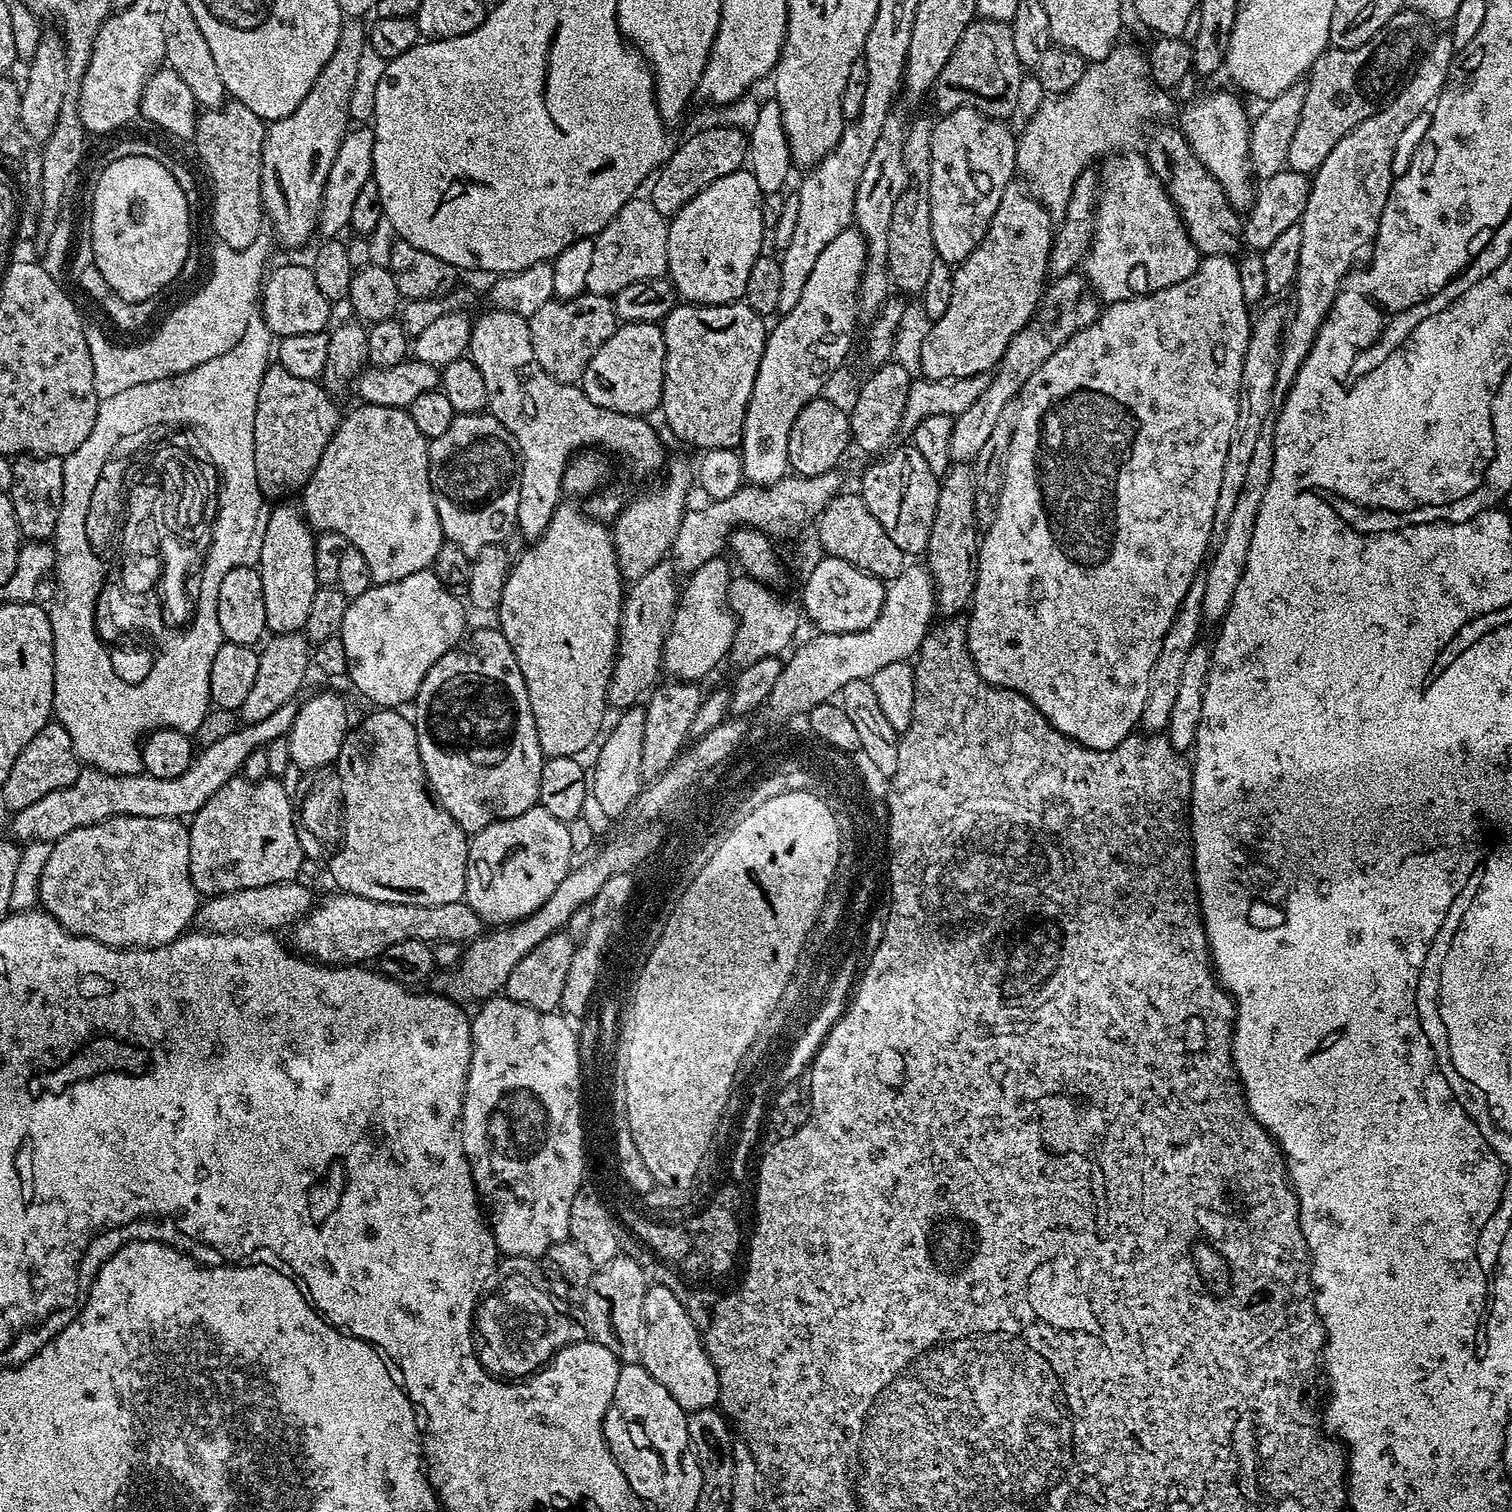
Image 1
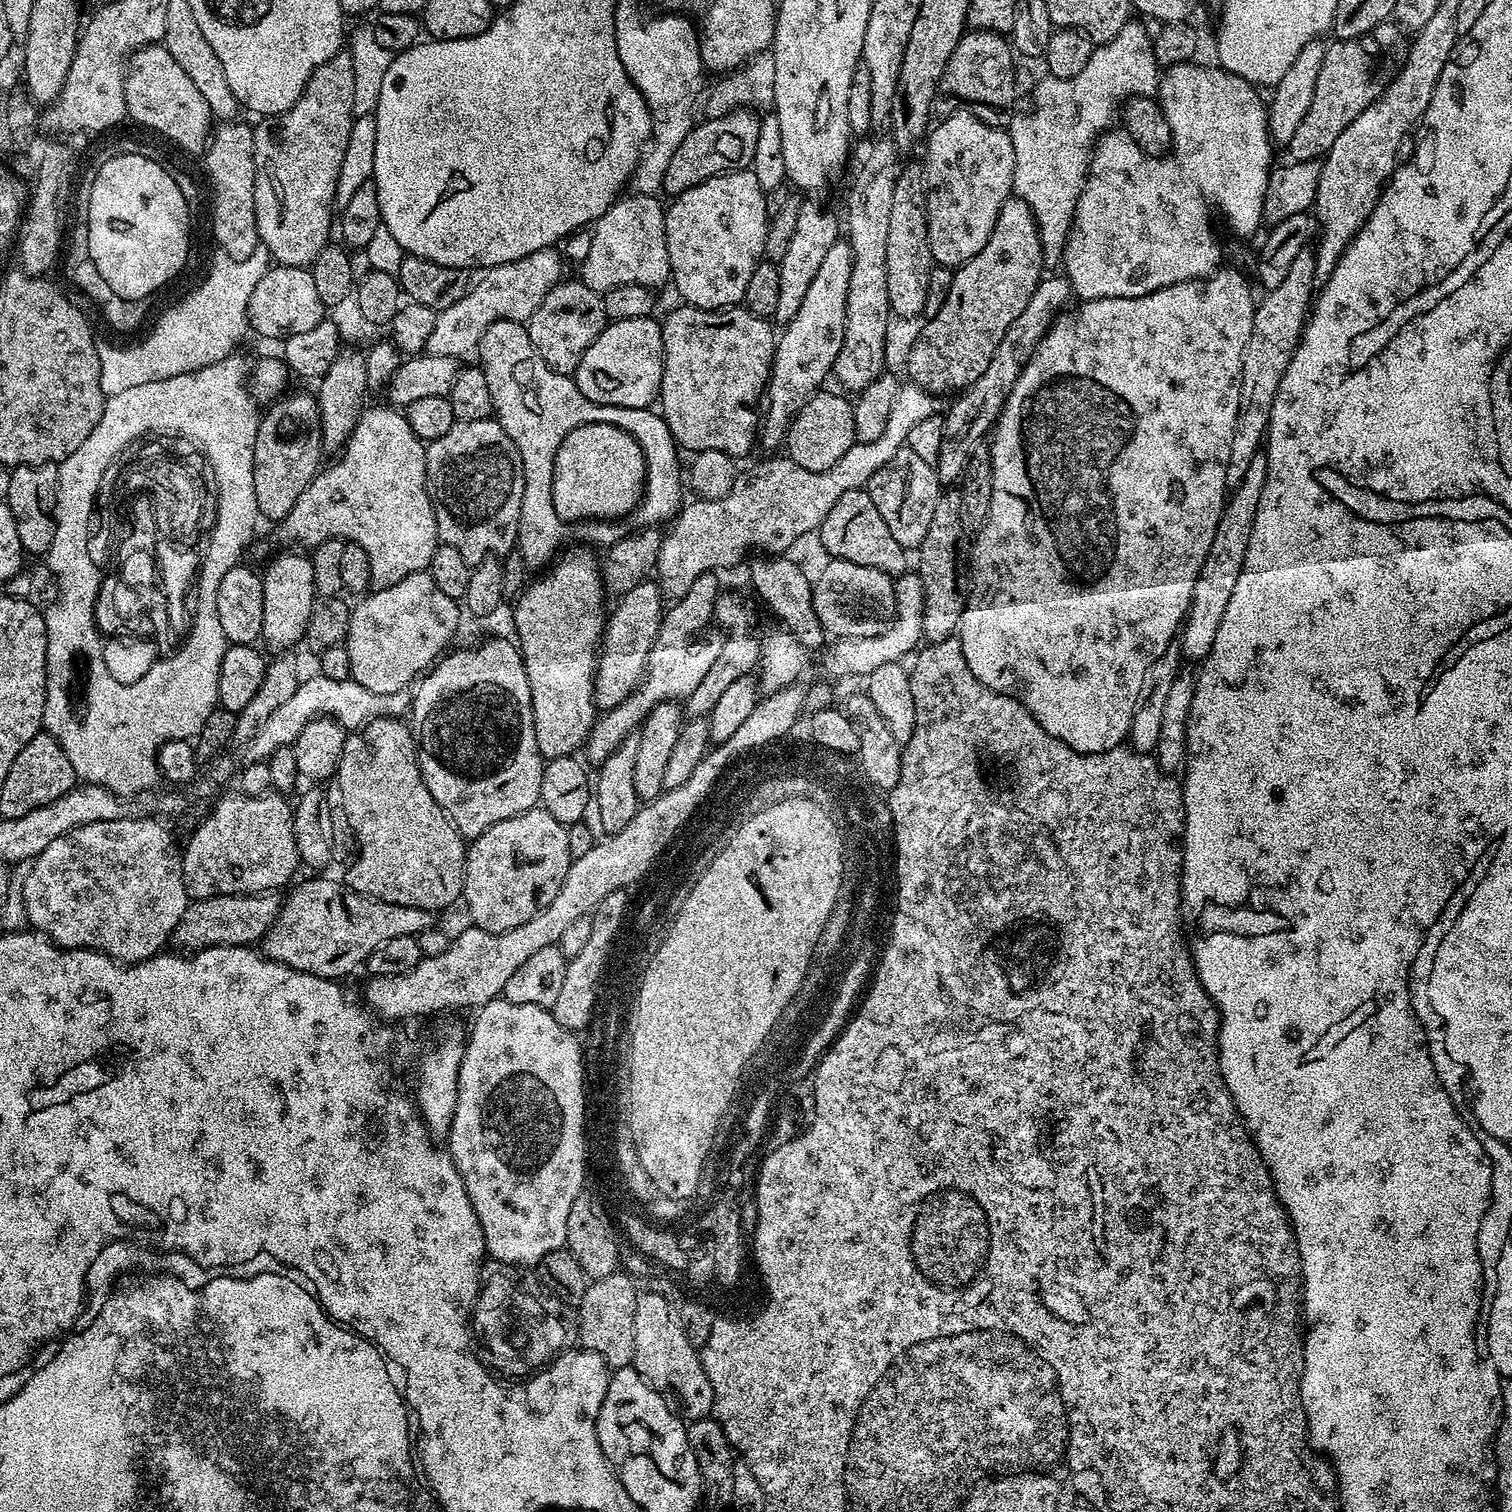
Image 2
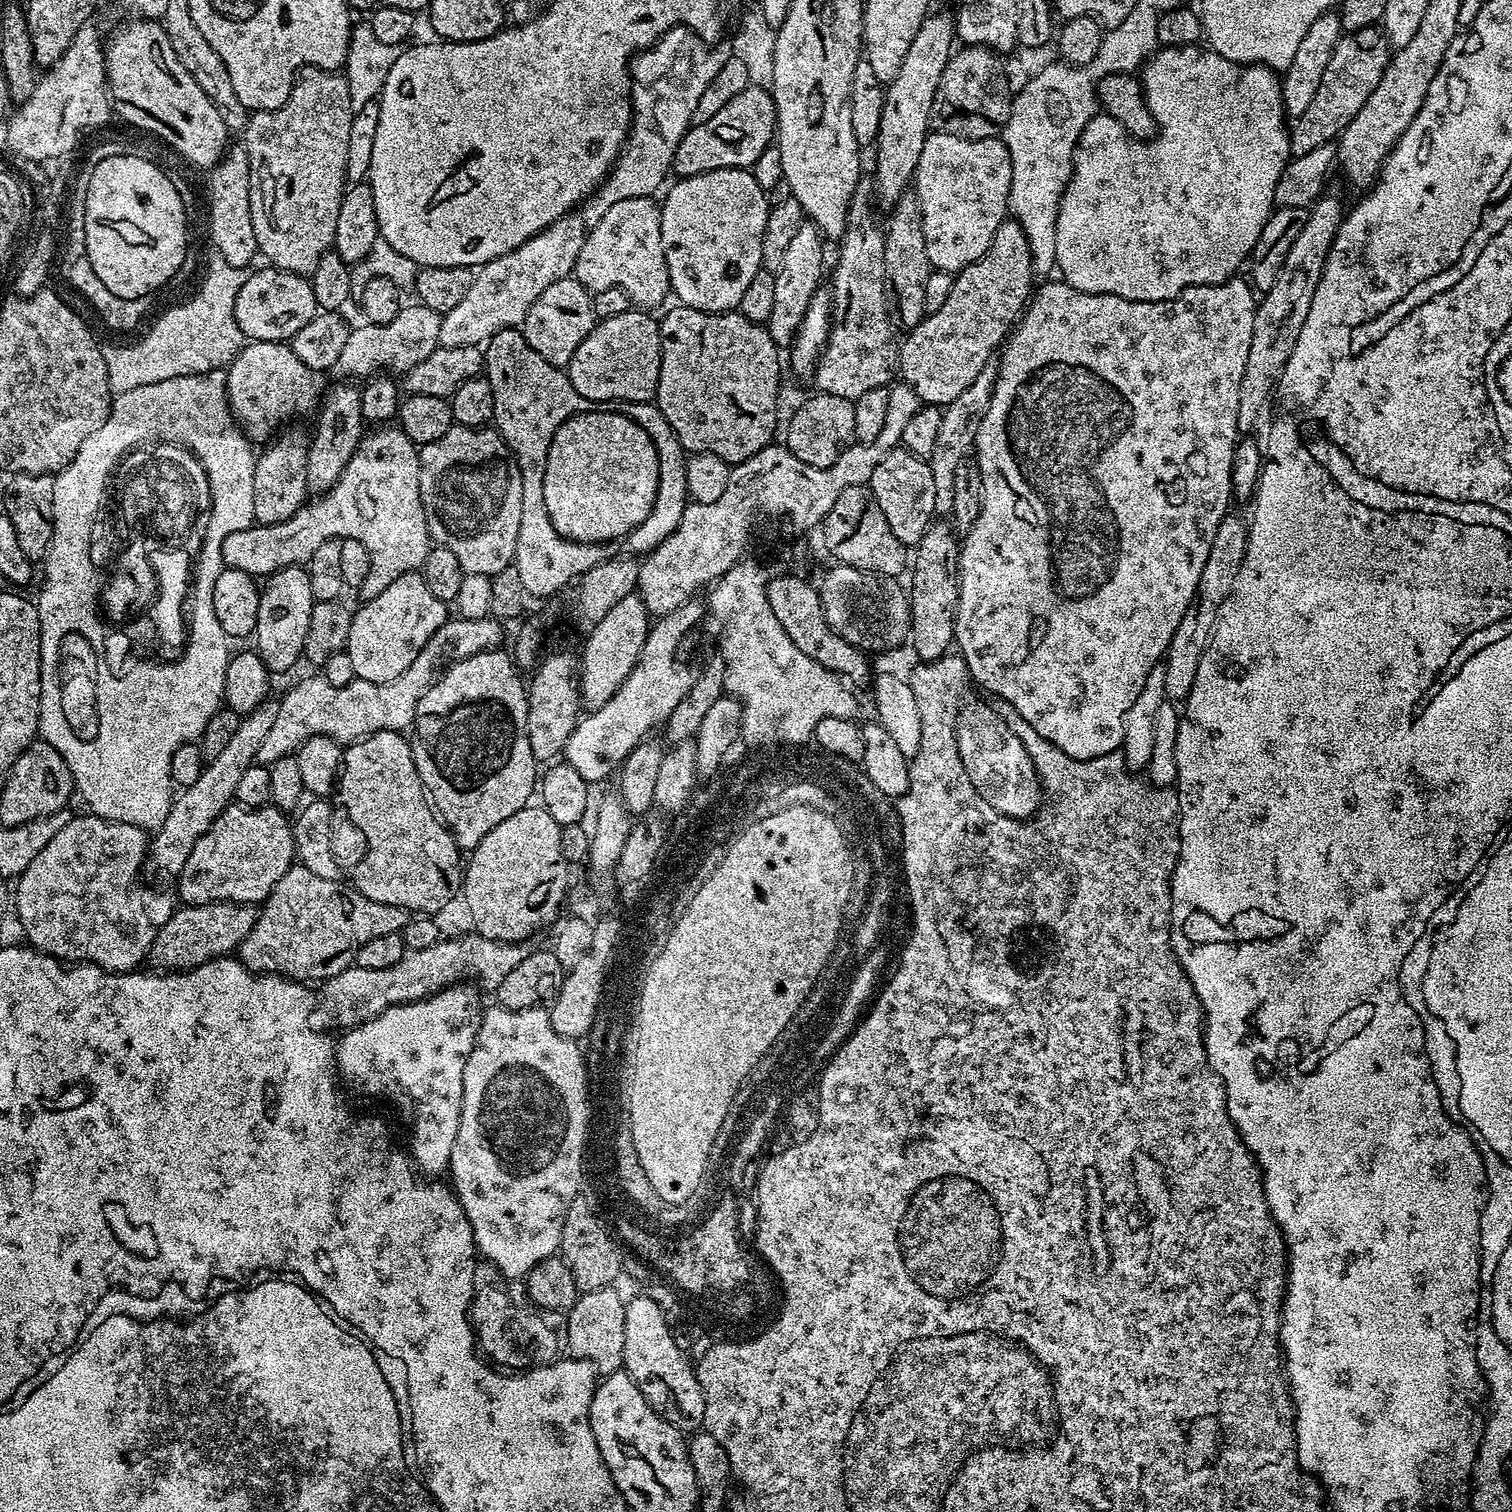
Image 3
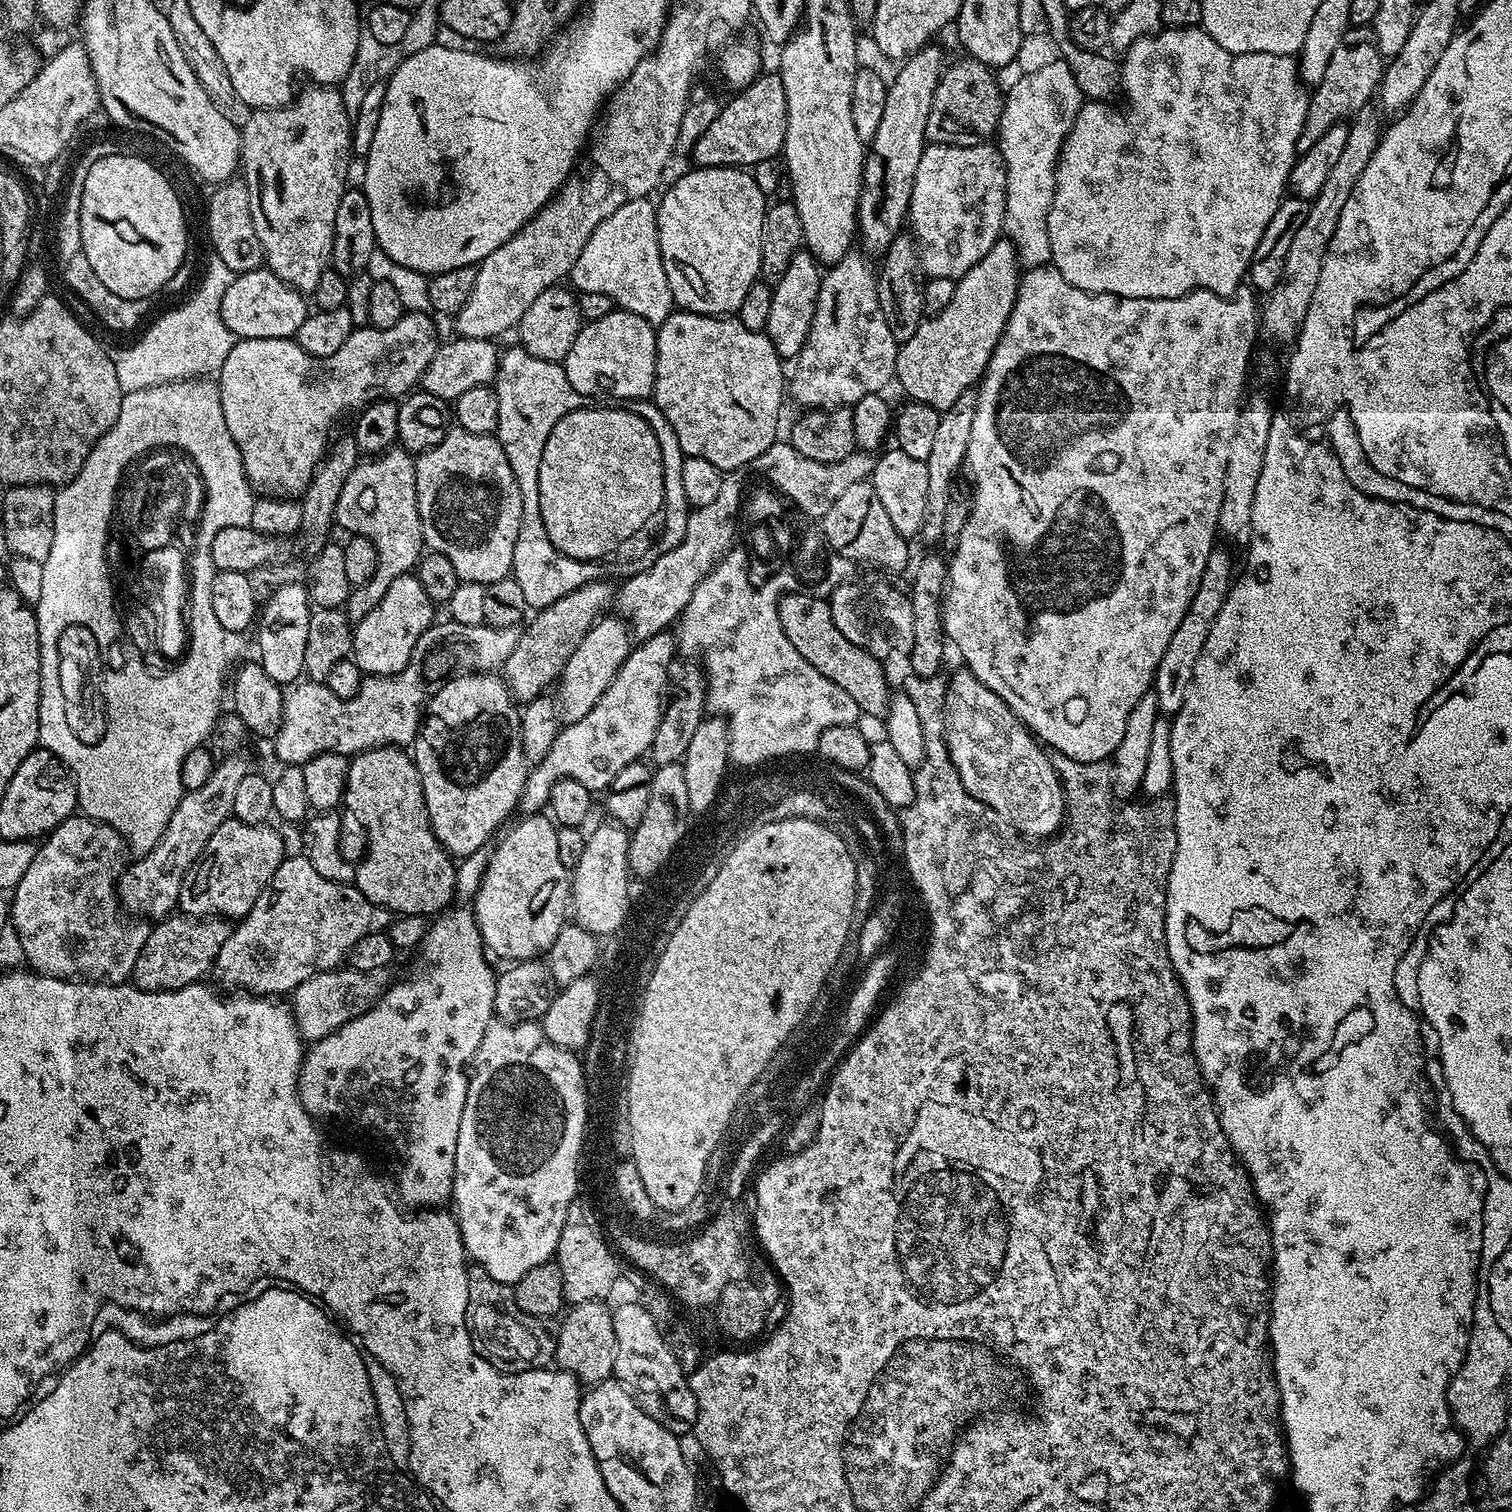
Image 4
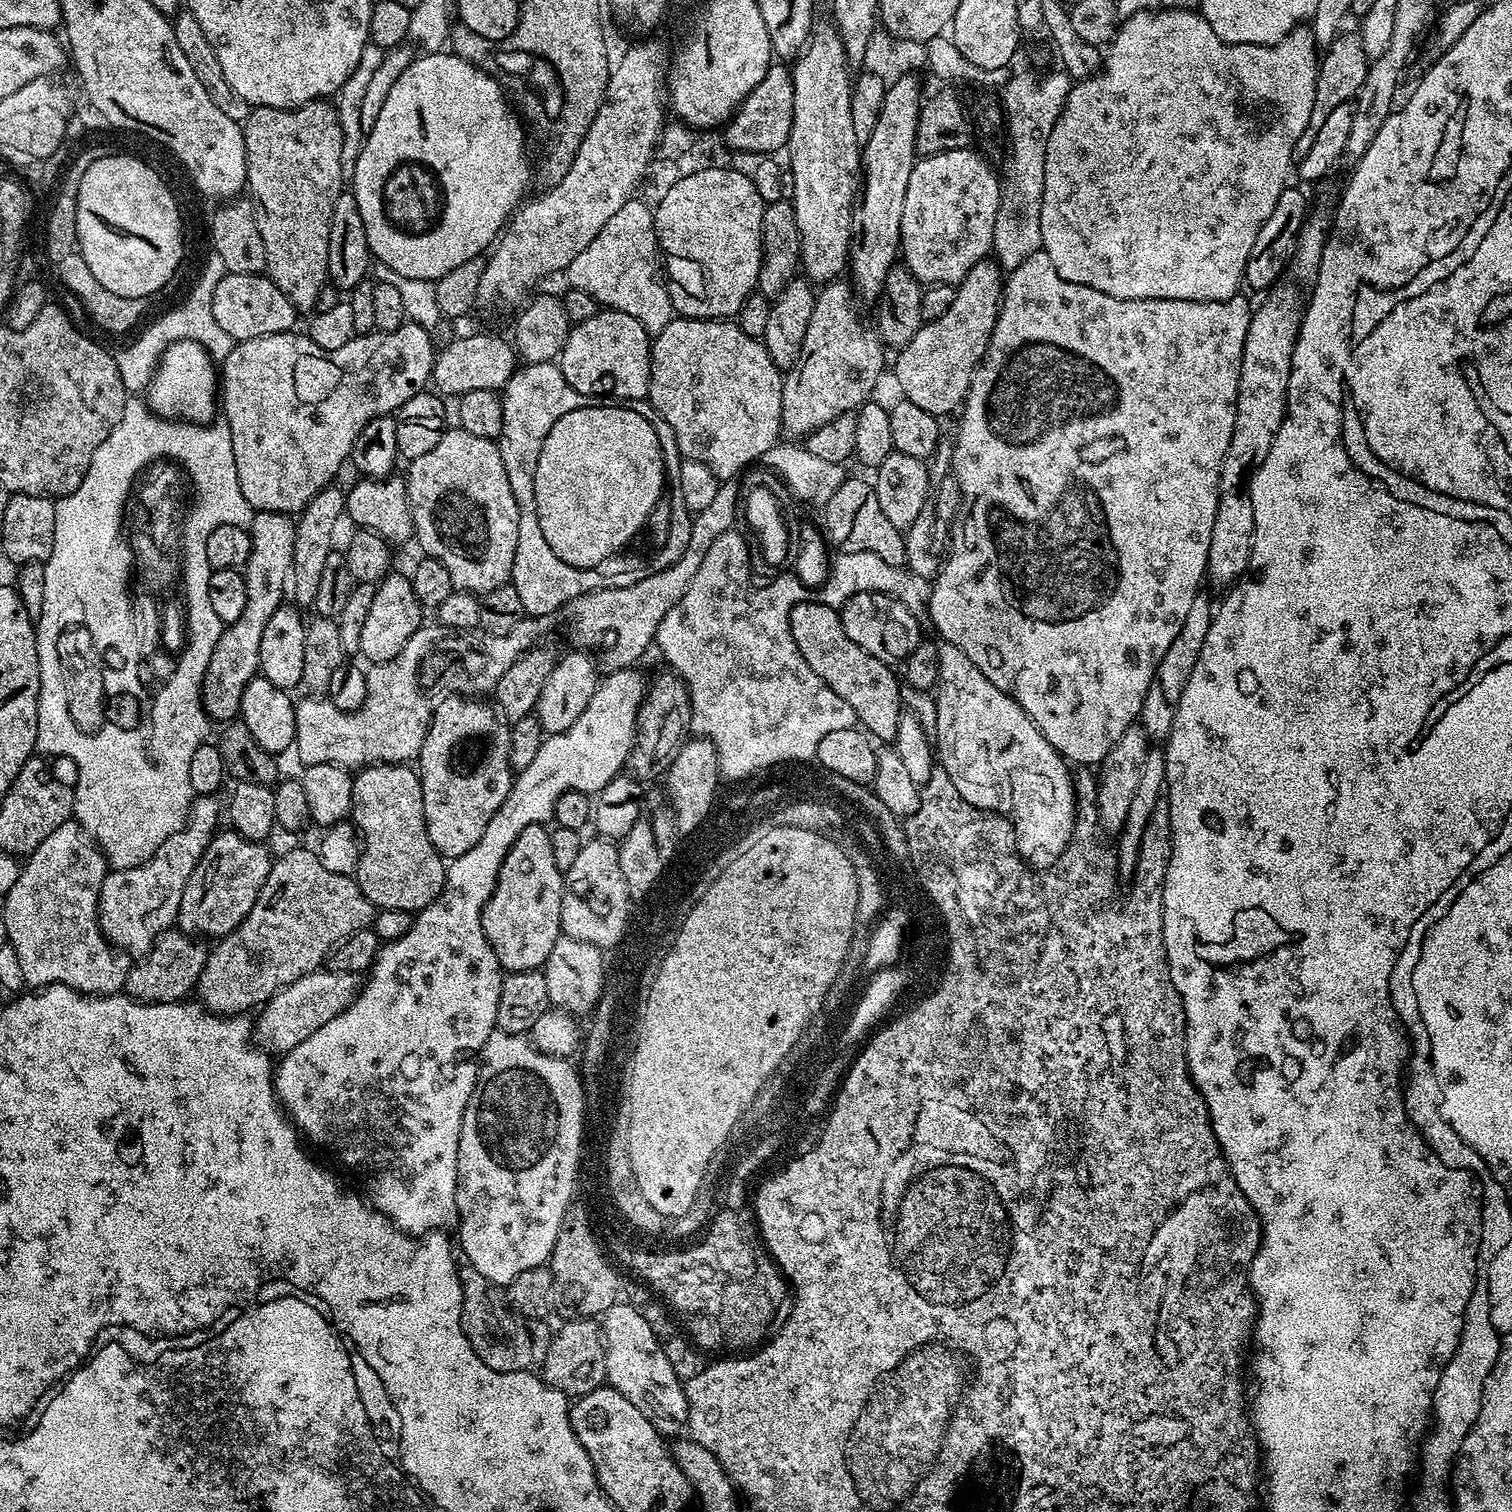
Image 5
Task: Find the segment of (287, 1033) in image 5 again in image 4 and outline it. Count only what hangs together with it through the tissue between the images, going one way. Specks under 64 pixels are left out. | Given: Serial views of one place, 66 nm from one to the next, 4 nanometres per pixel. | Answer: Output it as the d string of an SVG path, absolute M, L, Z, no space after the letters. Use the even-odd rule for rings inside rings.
M341 966L302 982L290 993L290 1007L300 1039L305 1042L321 1040L346 1022L366 1014L366 1010L370 1010L387 990L390 983L388 974L388 968L363 972L357 968Z

